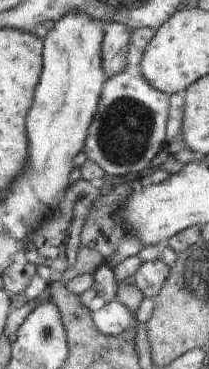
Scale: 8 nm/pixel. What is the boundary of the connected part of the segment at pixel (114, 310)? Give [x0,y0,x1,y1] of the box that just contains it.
[92,301,137,336]

